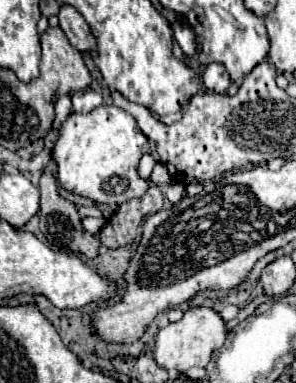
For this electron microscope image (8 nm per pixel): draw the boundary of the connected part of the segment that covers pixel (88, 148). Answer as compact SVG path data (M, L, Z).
M103 104L91 110L89 114L73 112L67 116L63 126L59 128L59 138L53 146L53 160L57 164L57 180L67 192L85 196L97 204L123 204L133 198L141 198L149 188L147 180L137 174L139 160L145 152L149 152L149 140L137 128L135 118L113 104Z

